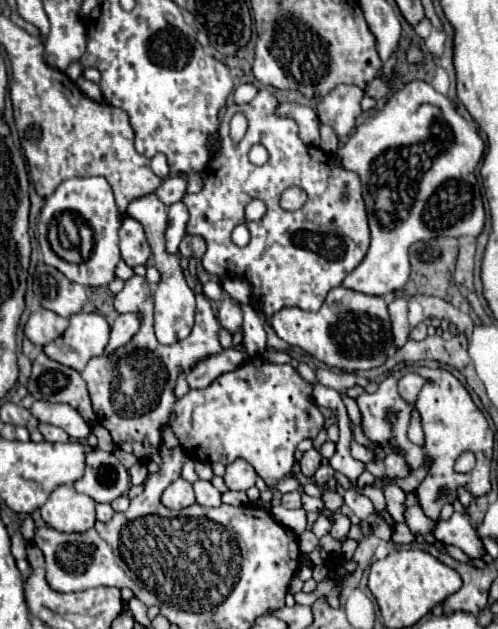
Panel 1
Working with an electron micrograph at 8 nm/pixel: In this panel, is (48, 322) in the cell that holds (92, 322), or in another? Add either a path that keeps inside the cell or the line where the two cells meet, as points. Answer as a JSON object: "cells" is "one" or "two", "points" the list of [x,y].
{"cells":"two","points":[[43,350],[45,345],[52,343],[55,339],[59,339],[67,330],[67,327],[69,327],[68,318]]}

